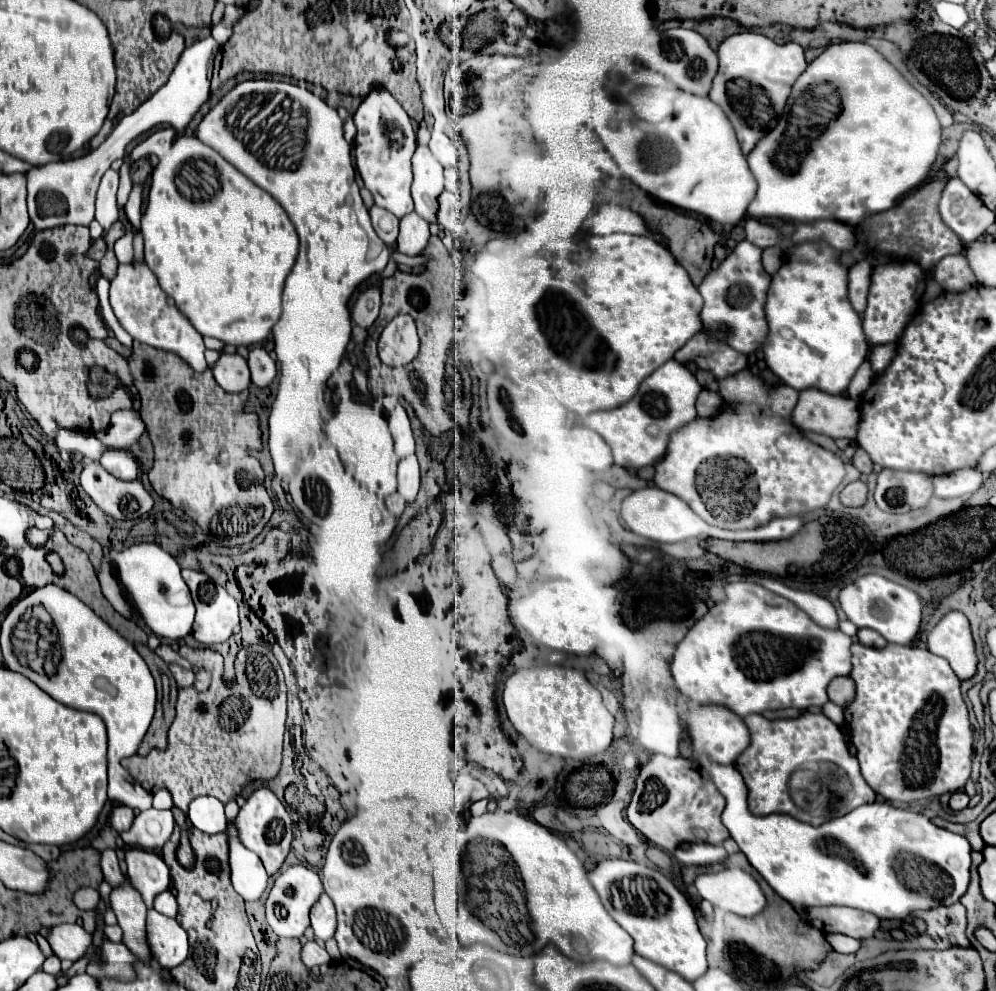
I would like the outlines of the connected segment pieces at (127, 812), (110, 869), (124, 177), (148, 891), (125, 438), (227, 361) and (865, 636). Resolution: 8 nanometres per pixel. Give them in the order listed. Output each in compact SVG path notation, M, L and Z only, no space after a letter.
M118 805L118 807L112 809L108 821L110 821L112 829L116 829L118 833L122 833L122 831L126 831L126 829L132 825L132 821L134 821L134 811L132 811L130 807L126 807L126 805Z
M112 849L102 851L102 873L104 873L104 879L112 887L116 887L124 879L124 875L122 875L122 871L118 867L118 857L116 857L116 853Z
M126 155L124 158L124 165L122 165L119 170L120 182L118 188L118 209L122 209L122 207L126 205L126 201L128 201L128 195L130 195L130 189L132 189L132 181L130 181L130 175L128 175L130 167L131 162L129 155Z
M132 848L125 852L124 860L128 865L128 875L132 877L132 885L142 893L142 899L148 907L152 907L152 899L158 891L170 887L170 873L168 873L168 865L162 861L153 851Z
M133 408L120 409L112 415L108 431L98 433L98 439L102 439L112 449L130 449L134 443L138 443L144 432L145 424L138 411Z
M222 353L212 367L216 383L228 393L240 393L250 385L250 371L240 353Z
M858 629L858 641L862 641L864 645L868 645L868 647L876 647L876 649L880 649L880 647L886 647L886 639L880 635L880 633L876 633L874 629Z

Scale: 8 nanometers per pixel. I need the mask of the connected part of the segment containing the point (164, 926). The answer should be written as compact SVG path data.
M148 911L148 941L152 933L152 957L164 967L172 969L188 957L188 937L176 919L164 917L158 911Z

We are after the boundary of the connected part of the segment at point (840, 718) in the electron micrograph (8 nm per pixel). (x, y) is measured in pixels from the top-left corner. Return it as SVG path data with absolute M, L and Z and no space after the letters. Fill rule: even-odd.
M828 701L828 703L822 707L822 713L824 713L830 721L834 721L834 723L844 723L844 709L838 707L838 705L834 705L832 701Z

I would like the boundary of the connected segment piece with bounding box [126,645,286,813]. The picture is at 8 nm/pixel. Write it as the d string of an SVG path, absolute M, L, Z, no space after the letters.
M182 645L178 651L194 665L204 667L212 675L212 683L208 691L196 691L194 687L178 689L176 701L176 717L168 729L168 749L152 749L146 757L138 753L126 759L128 771L136 781L142 781L146 789L152 793L156 789L168 789L174 805L178 805L184 813L188 813L188 803L200 795L212 795L222 803L228 803L240 795L244 785L250 781L268 781L278 775L282 761L282 735L286 721L286 685L282 669L272 655L272 651L264 645L250 645L236 655L236 681L234 685L226 685L222 679L222 655L214 649L190 649Z

